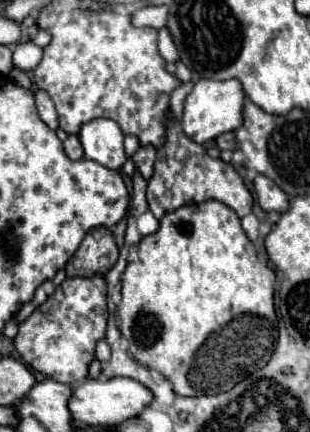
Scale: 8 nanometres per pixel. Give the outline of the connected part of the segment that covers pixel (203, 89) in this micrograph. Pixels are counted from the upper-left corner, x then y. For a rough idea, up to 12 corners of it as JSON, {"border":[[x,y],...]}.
{"border":[[201,78],[183,130],[197,144],[243,124],[239,80]]}

